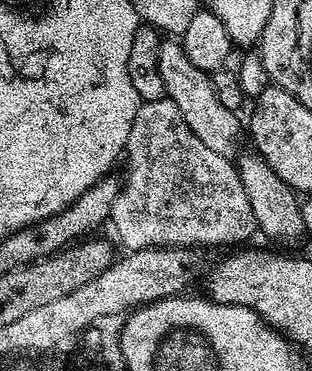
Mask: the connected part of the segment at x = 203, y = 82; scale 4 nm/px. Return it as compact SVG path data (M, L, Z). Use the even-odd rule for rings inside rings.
M162 40L159 47L159 73L163 75L165 96L177 104L179 115L187 119L187 127L191 127L191 131L195 131L195 135L199 135L199 139L211 147L211 151L219 151L219 155L232 158L238 152L237 140L243 137L242 122L240 125L237 122L238 114L228 110L217 98L212 76L199 71L199 67L187 59L187 51L183 51L180 40Z

